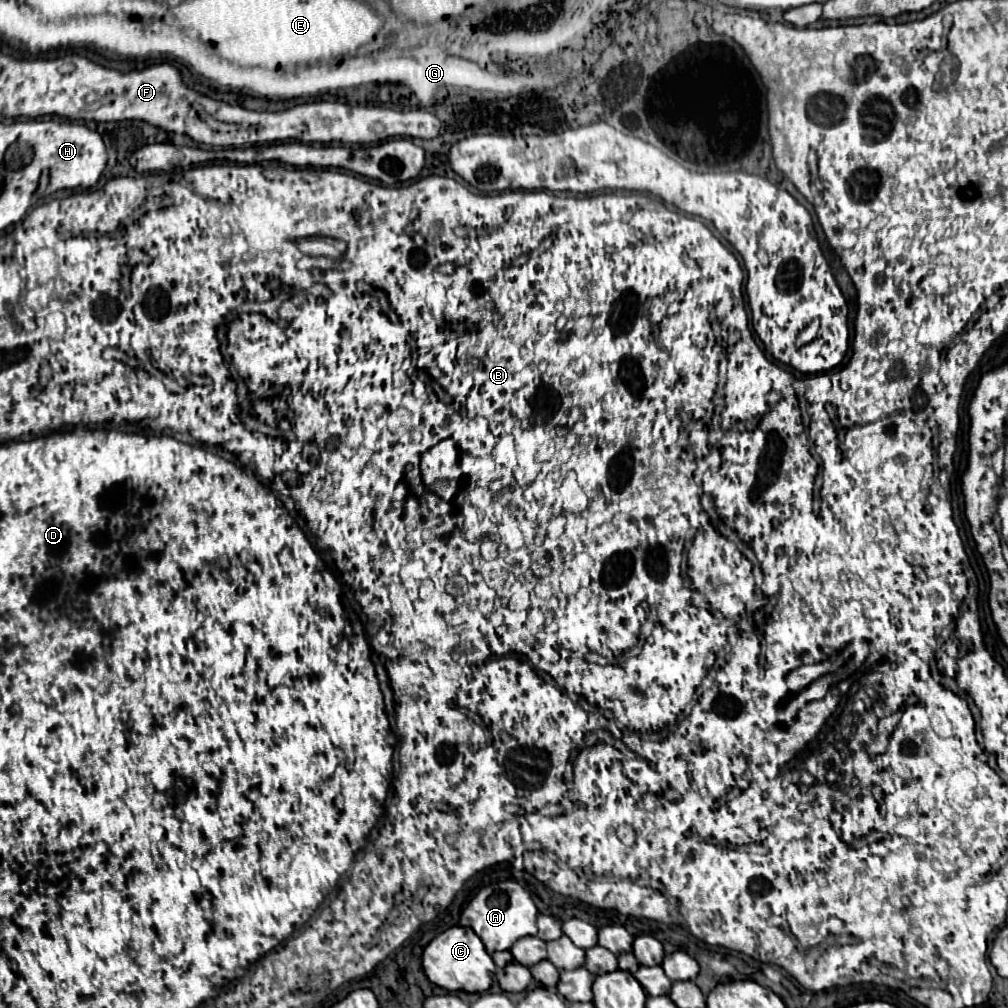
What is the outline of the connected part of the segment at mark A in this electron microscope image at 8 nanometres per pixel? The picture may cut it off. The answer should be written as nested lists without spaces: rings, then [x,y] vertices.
[[[506,880],[482,888],[464,908],[460,924],[472,928],[480,936],[480,940],[484,940],[488,952],[496,952],[496,950],[510,950],[510,946],[524,936],[534,936],[538,932],[536,918],[538,918],[538,908],[532,896],[516,880]]]

